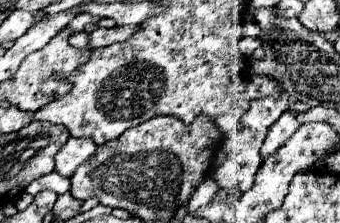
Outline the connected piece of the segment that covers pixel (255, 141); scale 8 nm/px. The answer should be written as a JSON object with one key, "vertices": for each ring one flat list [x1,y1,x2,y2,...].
{"vertices":[[283,94,281,96,263,96,263,98,257,98,257,100,251,100,251,108,247,110,247,114,243,116,241,120,241,126,239,126,239,136,235,140,235,144,229,148,227,146,227,162,219,168,215,168,215,180,221,188,237,188,241,192,249,190,249,186,253,186,253,178,255,178,255,172,257,168,261,166,263,158,259,154,263,142,265,142,265,136,269,132,269,126,273,126,273,122,289,108,289,96]]}

